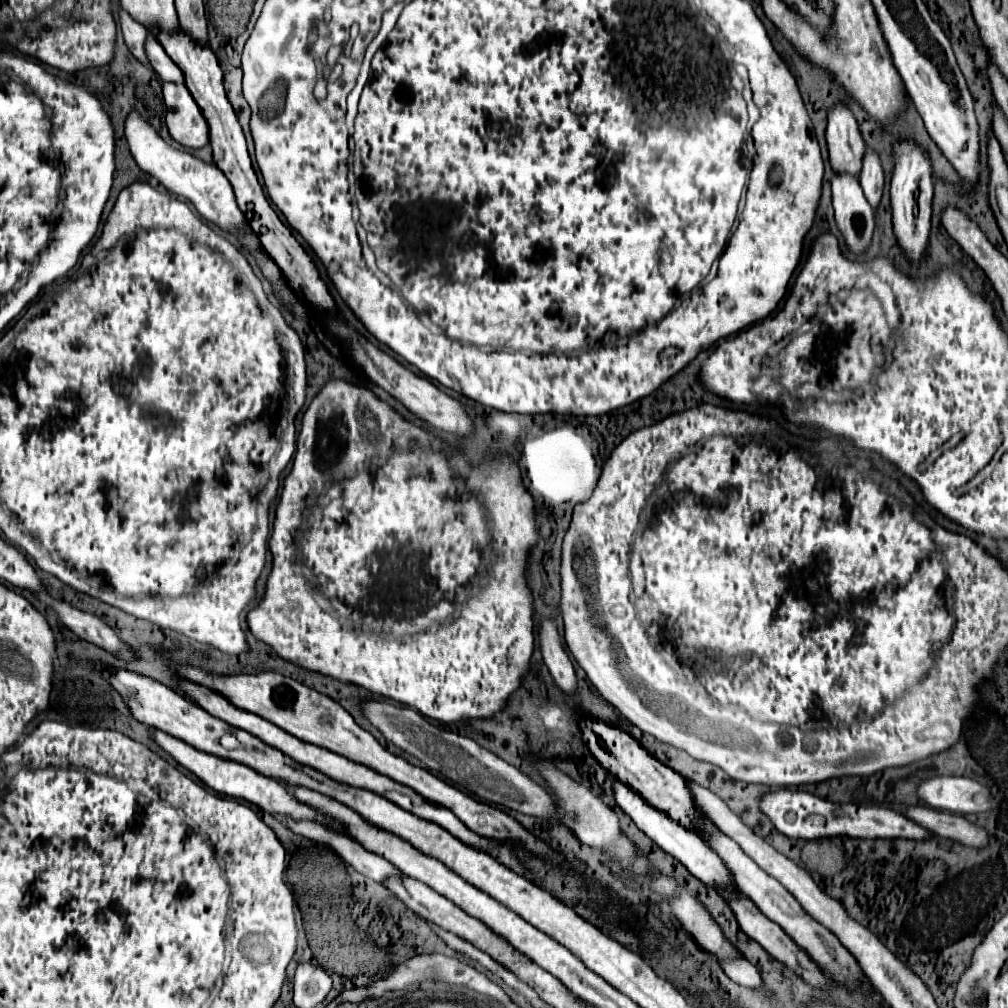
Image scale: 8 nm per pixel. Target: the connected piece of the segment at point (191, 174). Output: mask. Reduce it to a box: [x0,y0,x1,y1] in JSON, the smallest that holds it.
[126,110,244,232]

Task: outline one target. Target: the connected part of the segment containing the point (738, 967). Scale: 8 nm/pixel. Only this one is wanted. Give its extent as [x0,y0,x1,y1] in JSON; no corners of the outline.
[724,960,764,988]

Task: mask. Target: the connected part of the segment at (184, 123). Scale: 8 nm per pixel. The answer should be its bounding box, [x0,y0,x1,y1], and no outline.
[162,82,208,148]

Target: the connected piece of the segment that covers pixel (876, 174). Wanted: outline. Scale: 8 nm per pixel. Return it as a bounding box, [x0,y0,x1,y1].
[858,146,884,208]

